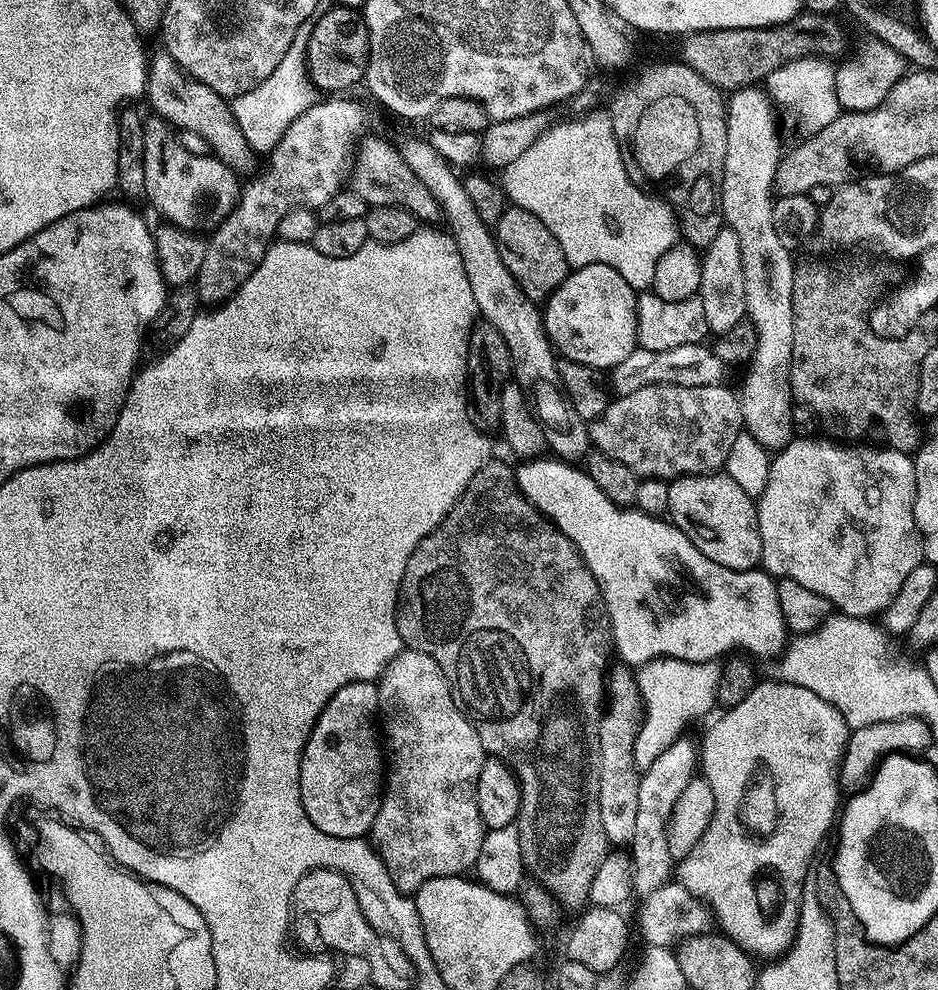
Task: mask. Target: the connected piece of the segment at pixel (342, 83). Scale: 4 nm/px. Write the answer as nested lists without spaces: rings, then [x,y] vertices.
[[[343,6],[326,8],[315,17],[314,30],[310,34],[307,55],[308,72],[312,83],[323,93],[344,94],[347,93],[344,92],[347,88],[352,88],[356,83],[364,80],[364,71],[368,69],[370,54],[368,27],[363,15],[357,9]]]

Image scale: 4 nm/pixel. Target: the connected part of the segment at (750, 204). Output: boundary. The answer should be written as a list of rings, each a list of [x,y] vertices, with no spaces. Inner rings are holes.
[[[753,86],[751,88],[737,88],[727,97],[726,100],[726,115],[728,117],[728,133],[726,134],[726,166],[724,167],[724,177],[720,183],[720,203],[718,205],[719,215],[722,217],[723,223],[727,227],[734,230],[734,234],[738,236],[738,246],[742,254],[742,278],[746,282],[746,306],[748,307],[747,319],[756,327],[756,349],[752,355],[750,363],[747,365],[748,373],[744,376],[744,385],[738,388],[740,397],[740,409],[742,410],[742,418],[744,419],[744,428],[753,436],[758,443],[769,450],[779,450],[785,448],[786,445],[794,438],[794,429],[792,427],[792,417],[794,415],[794,397],[792,395],[792,383],[788,377],[788,372],[792,369],[792,343],[794,342],[794,322],[792,321],[792,286],[794,284],[794,274],[796,273],[796,265],[794,263],[793,253],[786,246],[782,246],[781,239],[777,237],[777,232],[774,230],[773,219],[771,218],[772,206],[774,201],[774,185],[773,176],[778,170],[778,162],[782,155],[782,147],[780,148],[780,140],[776,137],[776,122],[772,118],[773,103],[767,91],[763,87]]]

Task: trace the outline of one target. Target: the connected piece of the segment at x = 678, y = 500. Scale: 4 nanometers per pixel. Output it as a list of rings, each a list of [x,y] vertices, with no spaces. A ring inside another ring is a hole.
[[[705,474],[703,476],[678,476],[668,485],[669,506],[667,515],[671,523],[676,525],[706,558],[714,558],[718,566],[726,566],[730,570],[746,571],[748,568],[757,567],[760,564],[762,554],[762,538],[758,530],[758,518],[756,517],[756,500],[734,482],[726,474]]]

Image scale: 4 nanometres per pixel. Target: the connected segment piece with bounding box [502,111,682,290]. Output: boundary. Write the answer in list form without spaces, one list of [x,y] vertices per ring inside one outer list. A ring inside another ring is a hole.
[[[607,111],[588,112],[577,120],[553,123],[528,150],[503,169],[504,195],[513,205],[530,210],[558,238],[558,246],[568,259],[569,269],[605,264],[622,274],[637,290],[651,289],[658,258],[681,239],[678,216],[673,205],[659,195],[647,196],[641,185],[628,177],[618,142],[614,138],[612,117]]]

